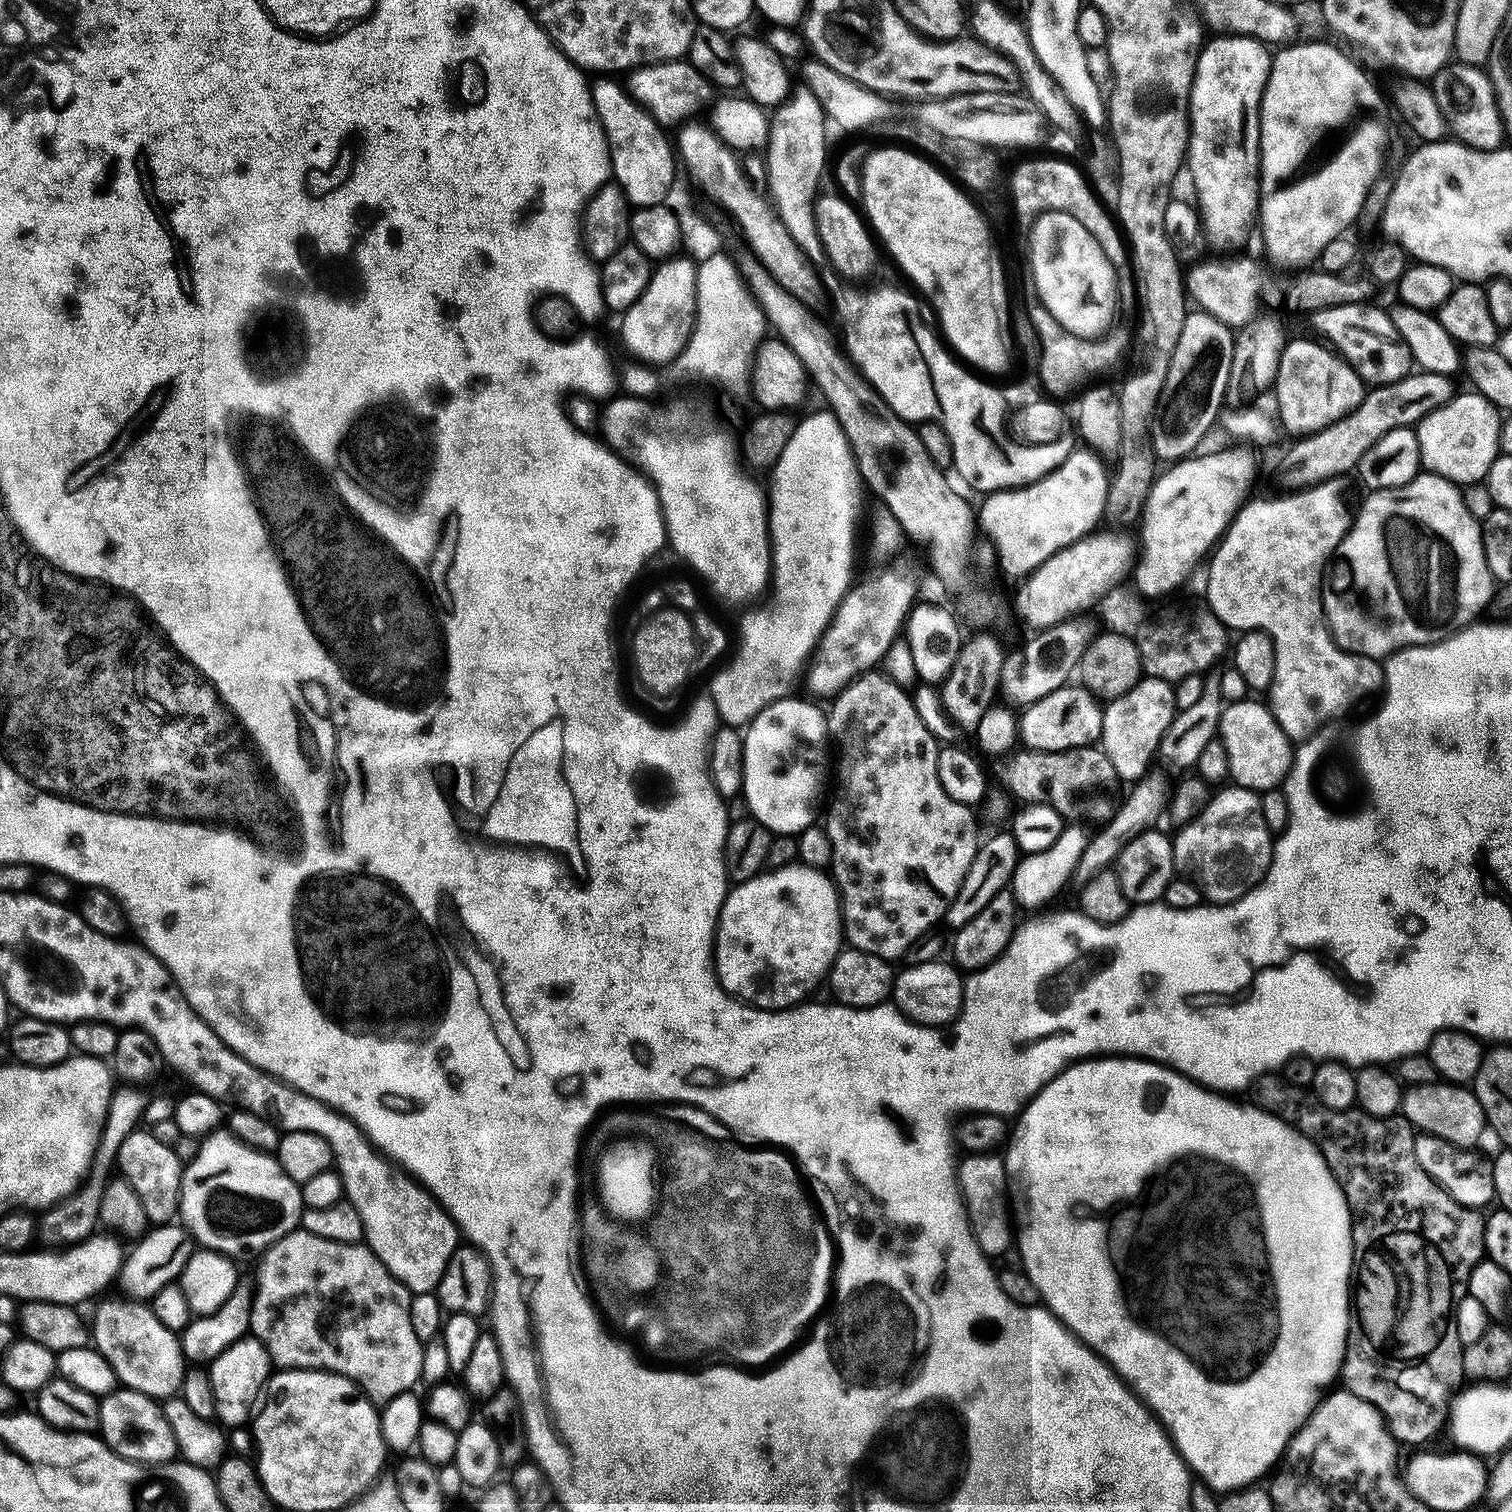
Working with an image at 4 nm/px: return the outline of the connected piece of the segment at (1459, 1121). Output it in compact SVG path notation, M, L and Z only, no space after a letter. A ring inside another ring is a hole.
M1437 1082L1434 1084L1413 1084L1403 1089L1399 1111L1405 1120L1412 1123L1413 1129L1421 1133L1437 1136L1446 1142L1465 1150L1476 1146L1480 1135L1486 1132L1484 1111L1471 1087Z

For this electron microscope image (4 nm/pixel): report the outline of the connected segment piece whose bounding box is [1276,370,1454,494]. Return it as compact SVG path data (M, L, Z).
M1416 370L1403 376L1398 382L1369 387L1365 391L1360 405L1350 415L1343 416L1338 422L1326 426L1320 432L1311 433L1295 441L1296 445L1281 458L1280 465L1276 468L1277 486L1285 493L1291 494L1306 488L1312 488L1315 484L1323 484L1325 480L1335 480L1343 477L1343 472L1348 472L1351 468L1353 471L1359 465L1362 454L1366 454L1366 450L1370 450L1370 446L1374 446L1374 442L1378 438L1382 438L1395 428L1406 428L1419 424L1420 419L1427 412L1433 412L1435 408L1451 400L1454 395L1452 380L1451 375L1443 376L1438 372Z

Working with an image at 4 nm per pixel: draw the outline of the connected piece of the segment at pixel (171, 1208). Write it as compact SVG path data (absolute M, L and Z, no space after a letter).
M135 1130L122 1142L116 1164L119 1175L132 1187L134 1194L138 1194L138 1202L142 1202L142 1210L149 1225L171 1224L177 1219L180 1210L182 1165L176 1157L175 1148L158 1142L151 1130Z

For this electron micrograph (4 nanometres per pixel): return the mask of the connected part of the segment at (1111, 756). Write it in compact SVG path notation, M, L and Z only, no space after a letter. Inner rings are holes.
M1153 676L1141 678L1121 697L1107 701L1102 709L1099 747L1108 755L1108 760L1121 781L1143 781L1144 771L1147 770L1152 755L1159 753L1163 735L1177 716L1173 685L1167 680L1159 680Z

